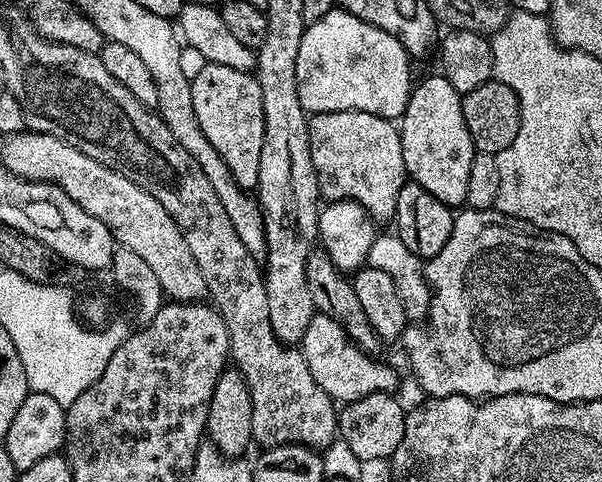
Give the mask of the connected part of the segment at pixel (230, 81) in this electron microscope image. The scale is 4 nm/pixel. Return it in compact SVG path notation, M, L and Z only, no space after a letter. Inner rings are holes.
M209 63L203 70L193 75L192 108L200 124L200 132L220 152L224 164L232 172L236 184L244 190L253 191L260 176L260 152L264 143L264 109L260 84L255 75L248 71Z

